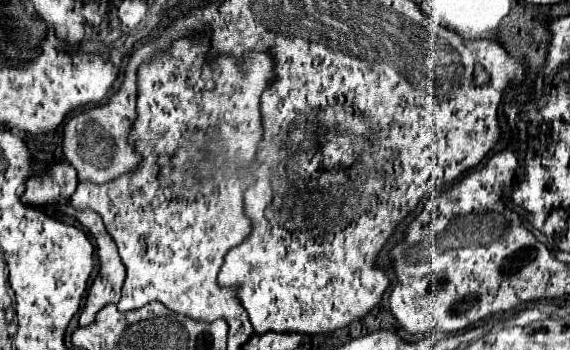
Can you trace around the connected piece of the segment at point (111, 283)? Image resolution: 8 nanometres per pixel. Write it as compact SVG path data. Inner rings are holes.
M74 210L74 216L76 220L90 232L90 236L94 238L96 242L96 260L98 260L98 274L96 278L92 280L92 286L88 288L88 296L86 296L86 304L84 304L84 310L80 314L80 326L88 326L96 312L102 310L102 306L106 304L118 304L120 300L120 290L122 290L122 282L124 282L124 266L120 264L120 256L118 256L118 250L116 250L116 244L114 240L110 238L110 234L106 232L104 224L102 224L102 218L94 212L94 210Z

